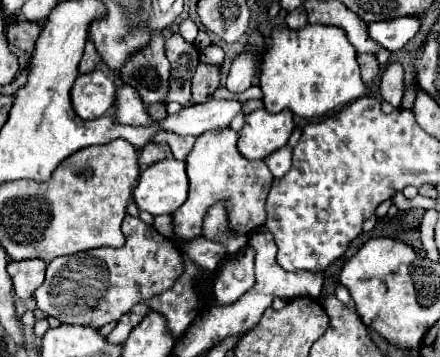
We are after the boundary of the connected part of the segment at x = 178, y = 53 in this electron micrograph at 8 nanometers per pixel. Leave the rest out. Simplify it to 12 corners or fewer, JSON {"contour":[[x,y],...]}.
{"contour":[[180,32],[166,40],[172,86],[166,98],[190,106],[200,52]]}

